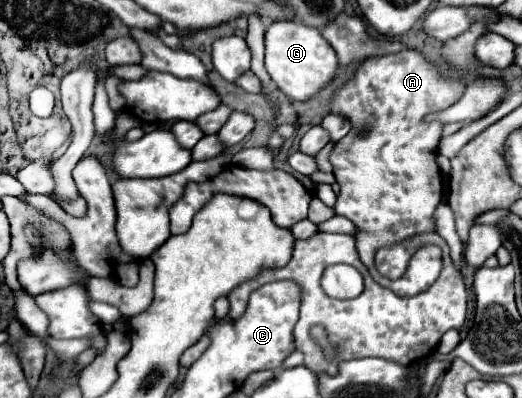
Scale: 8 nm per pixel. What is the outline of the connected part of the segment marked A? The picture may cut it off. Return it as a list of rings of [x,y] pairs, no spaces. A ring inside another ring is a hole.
[[[404,49],[394,55],[370,57],[364,61],[356,77],[336,91],[330,105],[332,113],[342,113],[352,121],[348,139],[338,141],[330,153],[340,185],[340,203],[336,201],[334,209],[356,225],[356,249],[372,279],[392,289],[396,295],[418,295],[426,291],[442,269],[440,247],[428,245],[428,249],[418,249],[414,253],[400,279],[390,281],[376,271],[374,253],[380,247],[434,231],[434,211],[442,201],[442,175],[434,161],[438,143],[434,141],[440,139],[442,123],[424,123],[422,117],[446,109],[458,101],[462,93],[462,81],[442,79],[418,51]],[[362,129],[368,129],[368,133],[360,135]]]

